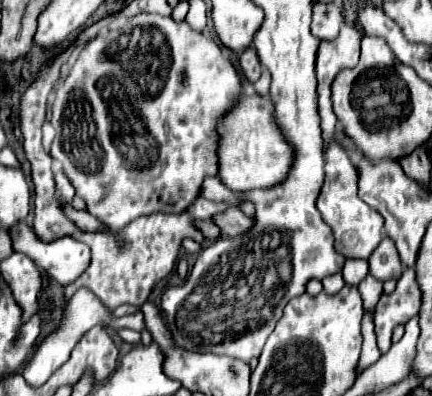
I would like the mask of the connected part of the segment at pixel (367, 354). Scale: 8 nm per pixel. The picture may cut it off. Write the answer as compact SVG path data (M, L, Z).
M369 312L363 316L363 350L361 350L361 362L357 362L357 374L361 374L365 368L375 364L379 360L381 352L375 344L375 332L373 332L373 318Z

